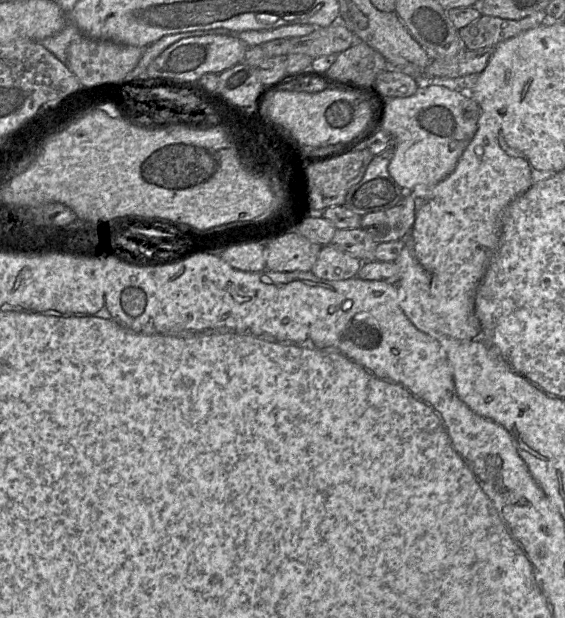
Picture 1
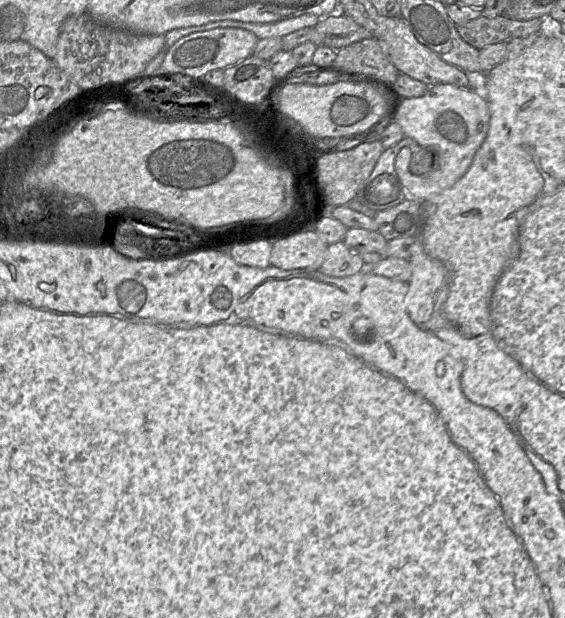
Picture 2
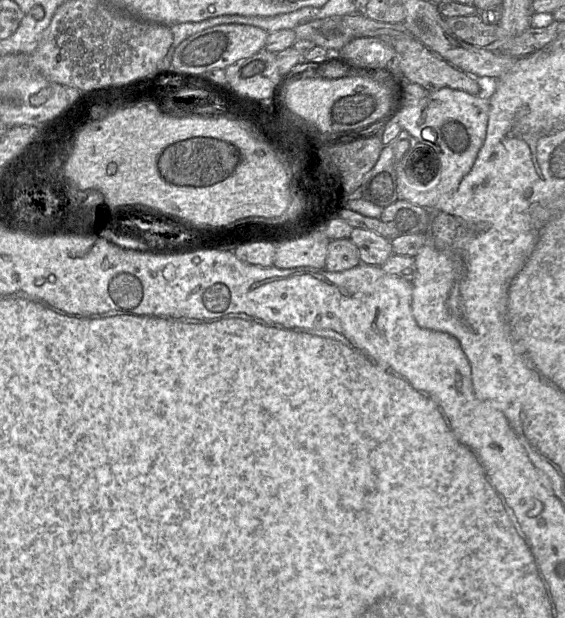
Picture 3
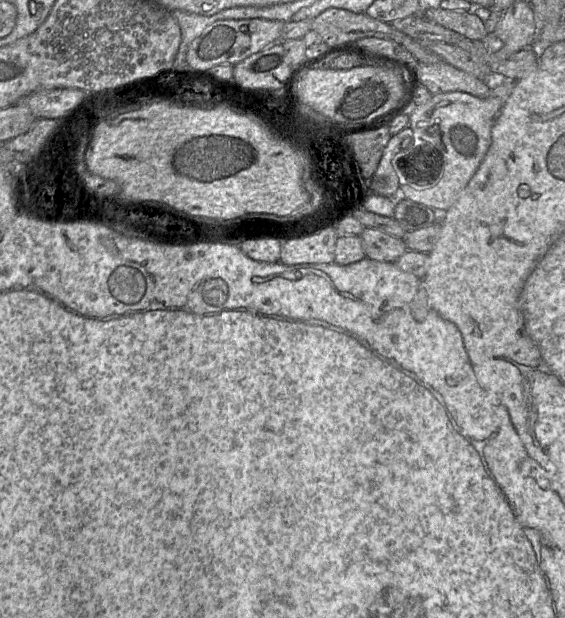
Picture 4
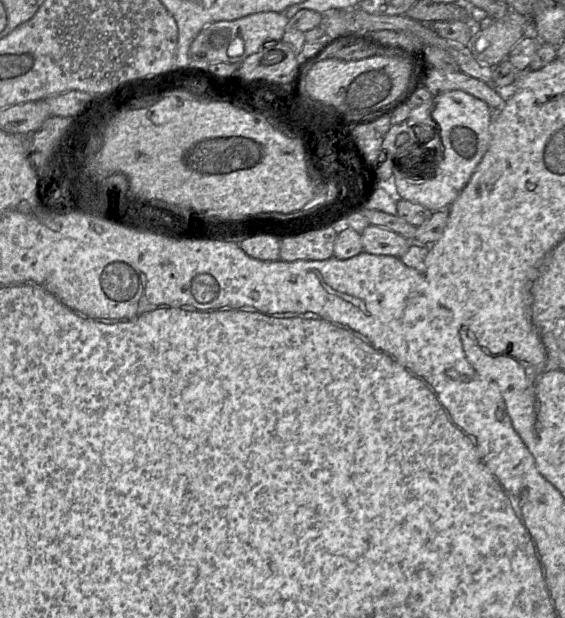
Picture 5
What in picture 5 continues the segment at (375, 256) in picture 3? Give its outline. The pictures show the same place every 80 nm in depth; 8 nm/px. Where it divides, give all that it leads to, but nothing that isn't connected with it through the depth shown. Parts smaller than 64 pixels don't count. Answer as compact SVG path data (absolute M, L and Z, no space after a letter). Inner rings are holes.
M368 225L361 233L363 251L373 255L402 257L412 244L392 231L375 225Z

